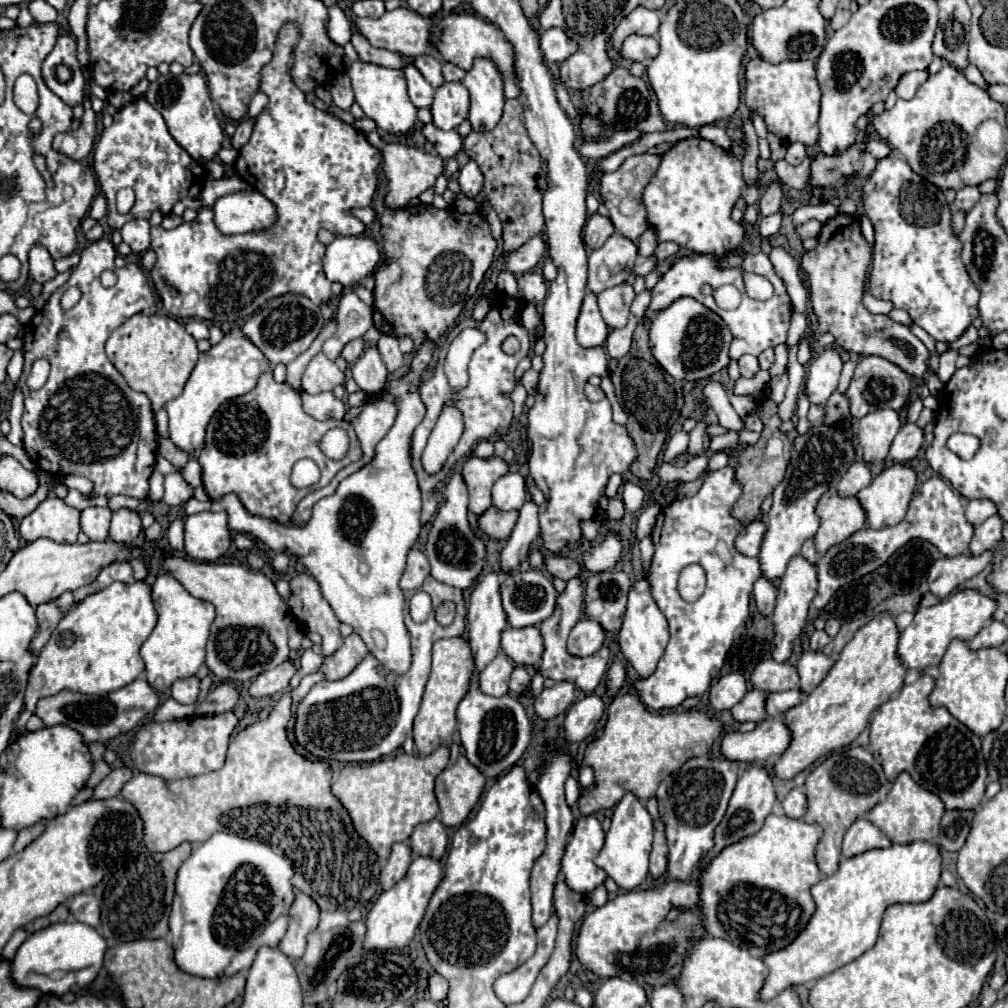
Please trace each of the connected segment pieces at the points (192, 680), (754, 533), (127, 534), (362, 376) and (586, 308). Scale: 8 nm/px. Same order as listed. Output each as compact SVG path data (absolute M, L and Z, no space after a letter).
M188 677L188 679L178 679L172 685L172 699L182 703L182 705L192 705L198 701L200 693L200 679L198 677Z
M756 519L756 521L744 525L744 529L734 539L734 547L746 557L756 557L756 553L760 551L762 537L764 537L764 521Z
M118 509L118 511L114 511L112 523L110 523L108 541L130 545L132 541L138 539L140 533L142 533L140 515L136 511L130 511L130 509Z
M376 347L364 349L360 359L352 367L352 377L362 387L362 391L368 395L384 391L386 375L388 375L386 363L382 361L382 355L378 353Z
M586 293L582 311L578 315L578 329L576 329L576 339L582 347L602 347L608 337L608 327L600 315L596 295Z

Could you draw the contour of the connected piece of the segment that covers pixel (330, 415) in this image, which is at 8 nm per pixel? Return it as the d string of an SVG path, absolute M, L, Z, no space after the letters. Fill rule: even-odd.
M303 391L300 395L303 409L318 421L344 419L346 415L346 405L340 399L336 399L332 392L327 391L314 396Z

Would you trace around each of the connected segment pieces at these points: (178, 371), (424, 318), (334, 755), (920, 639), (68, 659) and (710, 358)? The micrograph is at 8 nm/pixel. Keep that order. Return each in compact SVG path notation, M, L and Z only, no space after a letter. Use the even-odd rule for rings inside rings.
M134 315L124 325L120 325L106 343L106 355L112 365L122 373L126 383L134 391L148 395L152 409L158 411L162 405L178 397L188 381L196 361L198 349L196 339L186 333L184 325L170 315Z
M420 203L416 207L386 209L380 223L386 263L374 273L374 327L384 335L408 335L420 349L424 337L436 341L454 325L464 303L488 271L496 241L480 211L462 215L454 207L436 209Z
M428 577L424 581L424 585L420 587L422 591L426 591L432 597L432 605L438 607L442 601L456 601L458 613L456 619L448 625L442 627L434 615L428 617L428 621L424 623L414 623L410 617L406 617L406 625L408 631L412 635L412 667L404 677L388 677L384 673L384 669L380 669L380 665L376 665L376 661L372 661L372 655L366 655L366 659L344 679L338 681L320 681L316 683L310 693L300 701L298 709L296 709L296 725L294 725L294 737L298 741L298 745L302 745L310 755L328 761L328 759L336 759L336 761L344 761L344 763L362 763L362 761L376 761L382 755L390 755L392 751L396 751L404 739L412 733L412 721L420 709L420 701L422 701L422 693L424 693L424 685L428 681L430 675L430 661L432 661L432 645L438 639L444 637L458 637L464 633L466 629L466 607L464 607L464 595L460 589L444 585L440 581L436 581L434 577Z
M972 589L956 591L954 595L940 601L938 605L920 607L914 615L914 621L900 633L896 653L902 661L902 665L906 669L916 669L916 671L924 671L930 665L938 665L942 661L950 641L952 639L970 641L984 627L984 623L992 617L994 609L996 609L996 601L992 601L990 597L984 597Z
M114 581L104 591L86 597L80 605L70 609L52 631L30 673L26 707L16 723L18 735L24 733L26 721L34 713L40 697L56 695L62 689L86 695L106 695L138 679L144 671L140 647L150 637L156 621L158 613L152 603L152 587L146 581ZM66 631L70 637L66 637Z
M680 297L662 309L650 325L650 349L654 359L674 379L706 379L730 363L728 347L732 335L724 321L692 297Z

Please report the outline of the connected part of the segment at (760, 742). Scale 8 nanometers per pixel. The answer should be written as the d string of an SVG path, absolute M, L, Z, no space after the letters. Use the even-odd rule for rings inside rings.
M782 717L766 719L750 733L726 733L722 737L720 753L728 761L772 761L784 753L788 747L790 733Z

